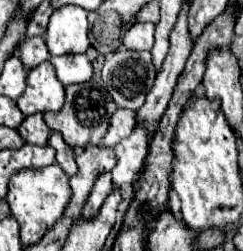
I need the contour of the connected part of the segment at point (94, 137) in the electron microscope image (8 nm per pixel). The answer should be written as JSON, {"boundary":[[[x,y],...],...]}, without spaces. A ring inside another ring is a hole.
{"boundary":[[[90,80],[86,84],[66,86],[66,104],[62,106],[60,112],[44,114],[44,120],[52,130],[60,132],[72,148],[84,150],[88,144],[100,144],[102,142],[116,110],[118,110],[118,106],[112,100],[112,96],[108,94],[108,90],[104,90],[104,86],[100,82]]]}

